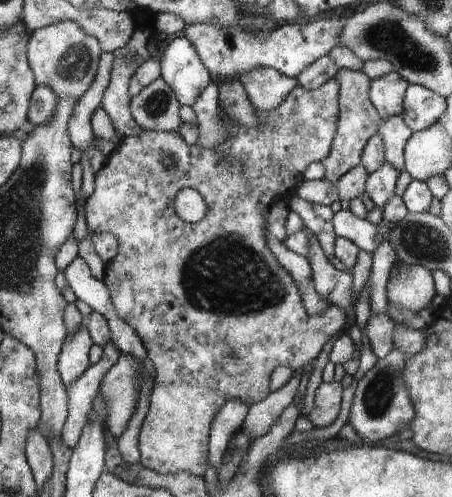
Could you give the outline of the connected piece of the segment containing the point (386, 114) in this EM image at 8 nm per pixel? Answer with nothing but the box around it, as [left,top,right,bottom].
[369,71,409,121]

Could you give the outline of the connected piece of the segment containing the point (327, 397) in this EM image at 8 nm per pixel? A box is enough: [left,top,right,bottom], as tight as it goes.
[306,382,343,427]

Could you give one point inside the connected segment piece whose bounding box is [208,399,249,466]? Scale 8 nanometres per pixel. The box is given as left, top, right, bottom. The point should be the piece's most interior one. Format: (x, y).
(230, 417)

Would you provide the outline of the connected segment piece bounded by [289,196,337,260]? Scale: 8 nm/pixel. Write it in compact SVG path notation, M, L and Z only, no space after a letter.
M293 196L289 202L303 224L316 236L322 251L329 260L329 256L334 255L337 238L332 225L334 212L328 206L311 204L296 196Z

